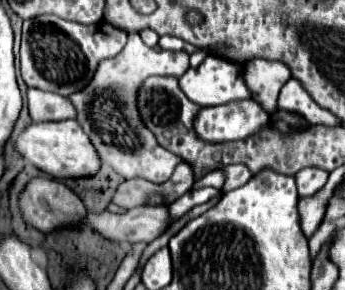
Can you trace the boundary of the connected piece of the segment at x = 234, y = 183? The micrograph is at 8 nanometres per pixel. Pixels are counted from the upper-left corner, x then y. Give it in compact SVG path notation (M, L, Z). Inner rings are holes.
M239 163L239 165L229 165L229 167L221 167L221 171L225 173L223 193L233 191L233 189L245 185L245 183L249 181L249 175L251 175L249 167L245 167L245 165L241 165L241 163Z

